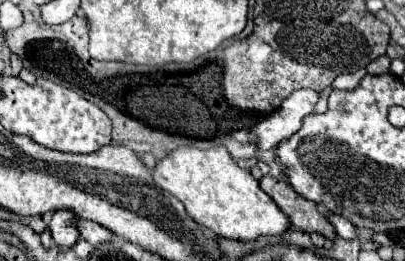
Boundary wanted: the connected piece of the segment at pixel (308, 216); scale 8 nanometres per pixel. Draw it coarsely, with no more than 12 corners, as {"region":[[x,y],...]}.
{"region":[[263,176],[259,186],[291,226],[335,238],[315,202],[287,182]]}

